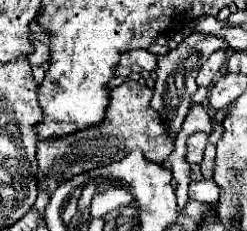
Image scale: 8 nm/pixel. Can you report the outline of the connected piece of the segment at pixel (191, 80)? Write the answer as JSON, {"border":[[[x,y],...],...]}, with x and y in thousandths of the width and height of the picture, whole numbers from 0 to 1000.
{"border":[[[769,147],[753,156],[721,208],[688,216],[680,234],[648,242],[640,234],[640,277],[632,277],[632,364],[623,364],[623,416],[615,416],[615,442],[607,459],[648,494],[664,545],[680,554],[680,571],[696,589],[713,589],[737,554],[737,528],[761,494],[761,459],[769,459],[769,433],[777,433],[777,407],[802,390],[802,364],[794,364],[794,320],[810,303],[810,286],[842,260],[842,242],[891,208],[923,208],[907,199],[907,182],[891,182],[891,165],[858,165],[842,147]]]}

